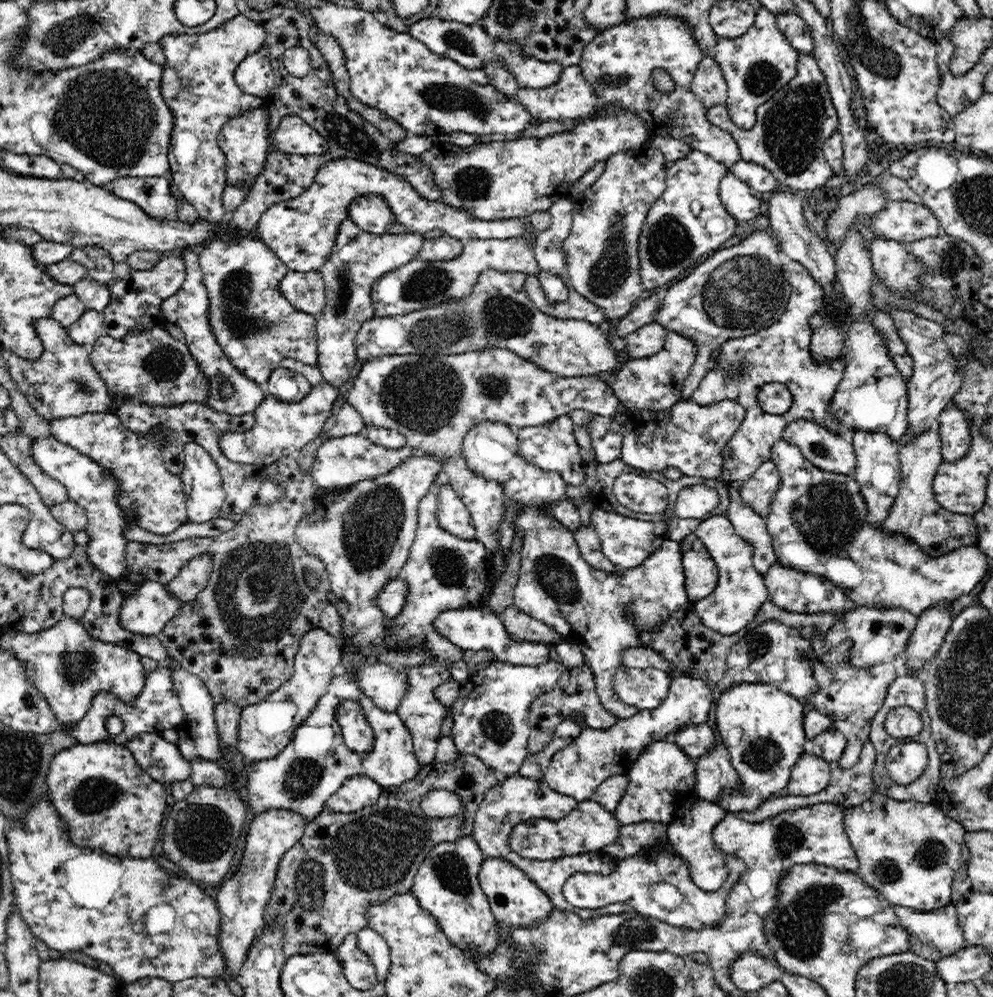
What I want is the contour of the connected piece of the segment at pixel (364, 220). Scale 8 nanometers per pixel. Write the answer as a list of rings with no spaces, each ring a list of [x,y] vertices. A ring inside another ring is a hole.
[[[368,195],[366,198],[358,198],[350,206],[348,219],[355,221],[364,232],[386,233],[392,226],[392,211],[388,203],[380,198],[380,195]]]

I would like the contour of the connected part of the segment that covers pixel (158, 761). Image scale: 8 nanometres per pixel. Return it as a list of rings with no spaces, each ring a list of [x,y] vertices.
[[[141,732],[124,745],[135,757],[135,761],[162,784],[191,778],[190,762],[176,744],[164,740],[158,733]]]

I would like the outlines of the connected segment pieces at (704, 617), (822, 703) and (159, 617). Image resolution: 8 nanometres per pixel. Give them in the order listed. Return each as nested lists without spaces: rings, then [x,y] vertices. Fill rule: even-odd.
[[[726,515],[707,516],[702,519],[695,533],[719,568],[719,581],[715,590],[707,598],[694,602],[695,613],[701,618],[701,623],[706,629],[722,635],[736,634],[742,628],[746,629],[747,624],[769,598],[767,585],[752,560],[752,545],[736,532]]]
[[[844,640],[834,646],[826,654],[822,654],[811,666],[811,673],[820,688],[814,695],[803,699],[808,706],[822,712],[831,712],[834,716],[833,728],[842,732],[847,740],[843,755],[835,763],[839,768],[849,768],[858,762],[864,742],[869,738],[871,720],[884,704],[891,682],[896,680],[896,669],[892,663],[878,665],[851,664],[849,652],[852,648],[851,640]]]
[[[146,581],[123,597],[119,622],[132,633],[159,635],[183,604],[171,596],[167,585]]]

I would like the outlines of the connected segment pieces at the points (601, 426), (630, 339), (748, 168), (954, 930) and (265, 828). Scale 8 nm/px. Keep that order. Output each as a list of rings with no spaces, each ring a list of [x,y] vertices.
[[[594,415],[590,425],[587,425],[595,459],[599,463],[609,463],[620,459],[620,450],[623,446],[623,436],[620,424],[615,418]]]
[[[653,320],[650,324],[641,326],[625,336],[626,353],[629,358],[648,358],[664,348],[666,336],[670,330]]]
[[[738,160],[729,168],[729,172],[736,178],[743,180],[755,194],[774,192],[780,187],[776,177],[763,165],[752,161]]]
[[[948,905],[944,908],[932,912],[914,912],[912,908],[902,908],[902,906],[893,906],[893,912],[900,918],[900,924],[915,934],[924,943],[929,943],[932,947],[941,952],[942,956],[947,957],[964,947],[968,946],[963,937],[963,930],[957,917],[957,911],[954,906]]]
[[[270,810],[254,815],[246,836],[242,868],[235,876],[228,879],[228,882],[222,882],[222,888],[216,898],[216,905],[220,910],[220,925],[222,925],[219,945],[228,962],[228,974],[221,976],[222,981],[232,980],[231,977],[236,978],[242,969],[249,946],[266,923],[265,910],[272,898],[280,860],[294,844],[299,843],[306,825],[304,819],[294,811]]]

